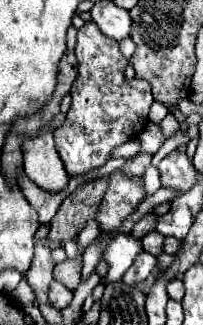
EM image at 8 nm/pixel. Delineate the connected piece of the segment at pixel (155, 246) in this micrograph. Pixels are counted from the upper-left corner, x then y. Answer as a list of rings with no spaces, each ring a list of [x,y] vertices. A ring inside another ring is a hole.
[[[157,231],[149,232],[143,236],[143,248],[145,251],[158,256],[163,253],[165,237]]]

